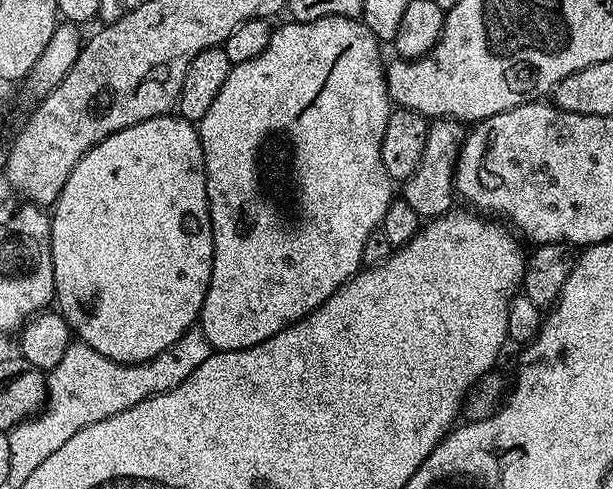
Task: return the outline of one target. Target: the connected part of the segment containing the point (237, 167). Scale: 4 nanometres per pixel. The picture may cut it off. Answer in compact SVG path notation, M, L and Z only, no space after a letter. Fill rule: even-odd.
M327 16L311 22L287 23L273 31L270 46L266 46L258 58L233 64L222 90L218 90L218 98L214 98L210 110L206 110L198 122L214 242L210 286L202 302L198 327L204 331L206 338L210 338L210 346L217 352L258 346L258 342L266 342L266 338L298 323L303 316L309 316L315 308L323 306L330 294L361 271L366 238L383 225L386 210L394 198L394 181L389 178L382 162L382 138L386 134L388 116L394 108L388 94L386 60L380 57L381 41L363 22L351 16Z

